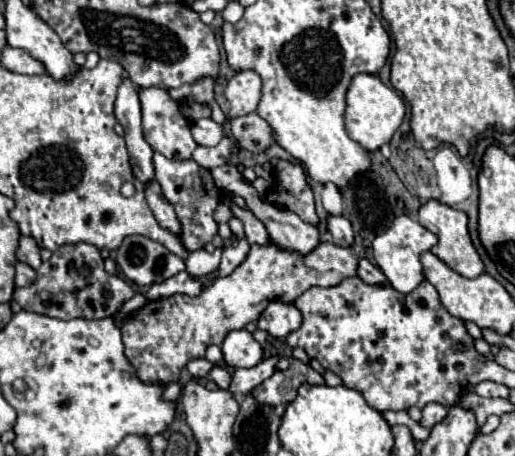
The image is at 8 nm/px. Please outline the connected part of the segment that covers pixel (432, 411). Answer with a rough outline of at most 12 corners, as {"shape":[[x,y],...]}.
{"shape":[[428,403],[422,409],[424,427],[434,427],[446,417],[446,407]]}

